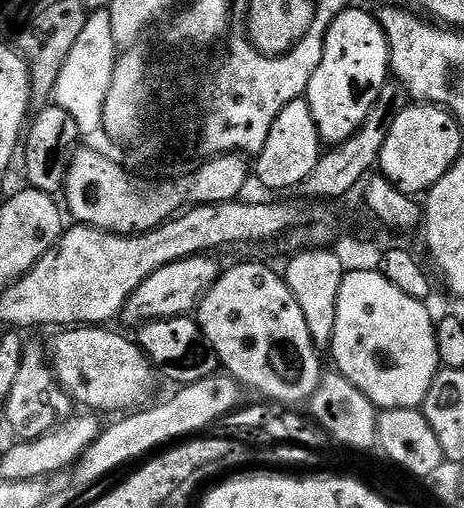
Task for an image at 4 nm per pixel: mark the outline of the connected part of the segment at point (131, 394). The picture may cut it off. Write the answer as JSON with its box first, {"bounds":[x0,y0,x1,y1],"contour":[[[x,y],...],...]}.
{"bounds":[49,325,153,413],"contour":[[[79,325],[74,329],[60,330],[55,348],[50,348],[49,359],[60,385],[70,393],[76,404],[84,403],[87,406],[84,408],[95,413],[127,413],[148,402],[153,364],[139,348],[138,342],[131,340],[130,343],[115,331],[103,330],[107,329],[99,325]]]}

